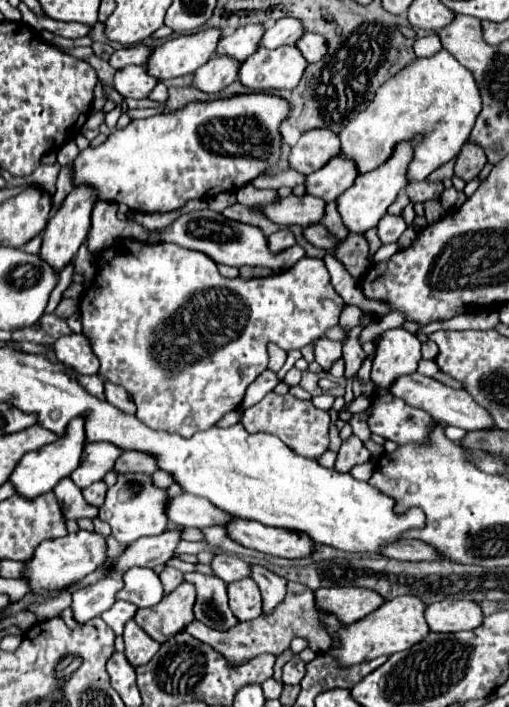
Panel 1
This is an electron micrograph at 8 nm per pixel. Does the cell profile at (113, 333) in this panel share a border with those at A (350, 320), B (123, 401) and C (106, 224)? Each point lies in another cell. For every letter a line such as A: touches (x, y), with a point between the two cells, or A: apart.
A: touches (340, 314)
B: touches (125, 390)
C: touches (127, 238)

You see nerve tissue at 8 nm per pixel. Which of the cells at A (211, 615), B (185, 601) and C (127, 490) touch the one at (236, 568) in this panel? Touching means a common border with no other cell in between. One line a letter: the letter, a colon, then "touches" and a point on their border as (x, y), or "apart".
A: touches (221, 578)
B: apart
C: apart

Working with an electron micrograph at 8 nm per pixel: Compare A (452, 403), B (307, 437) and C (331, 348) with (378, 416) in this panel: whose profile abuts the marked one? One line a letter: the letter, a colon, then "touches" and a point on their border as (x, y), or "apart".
A: touches (413, 406)
B: apart
C: apart

